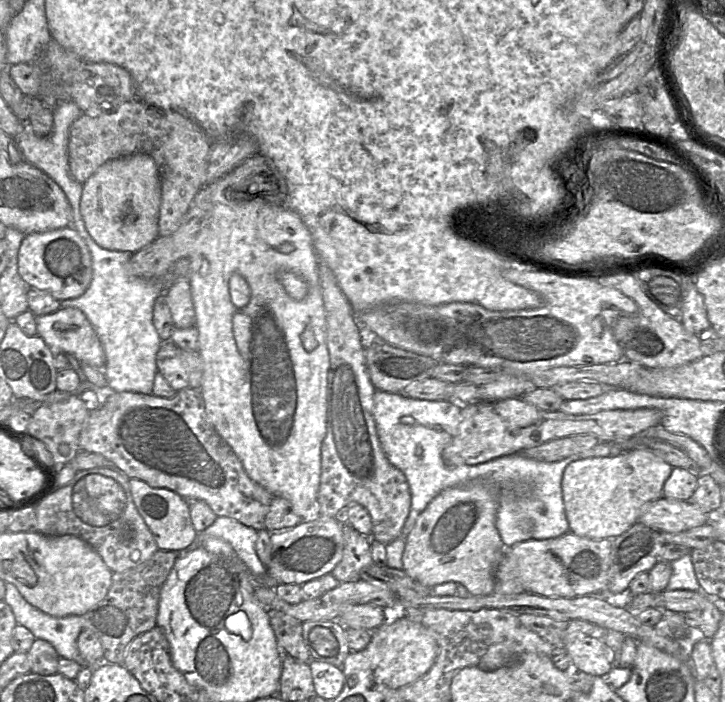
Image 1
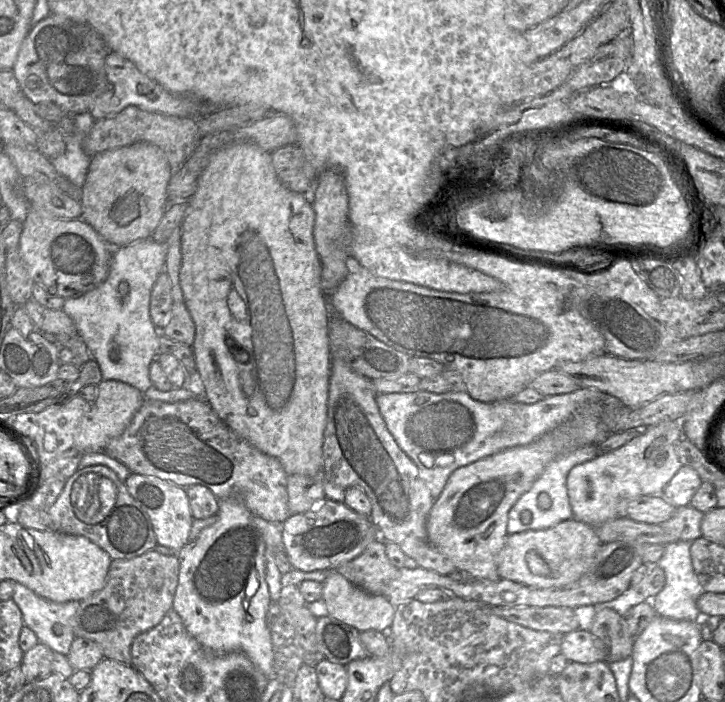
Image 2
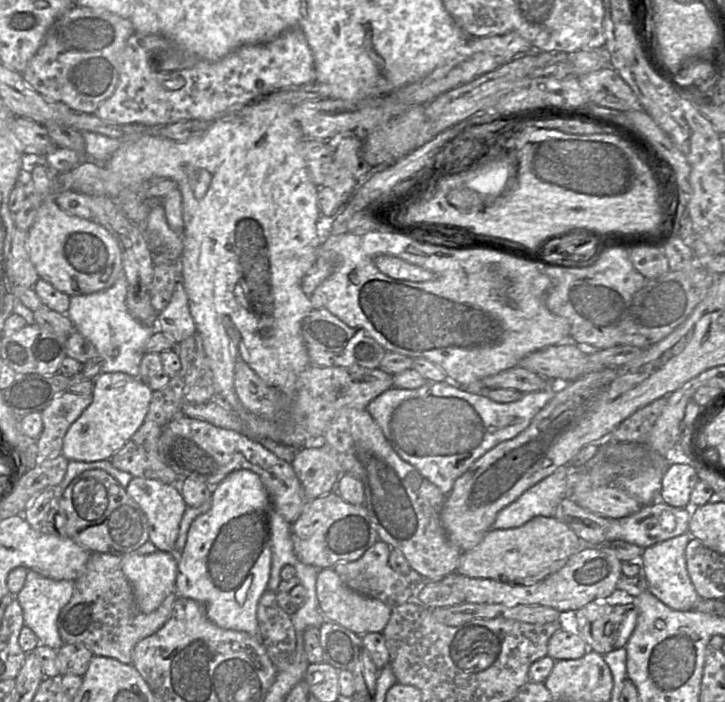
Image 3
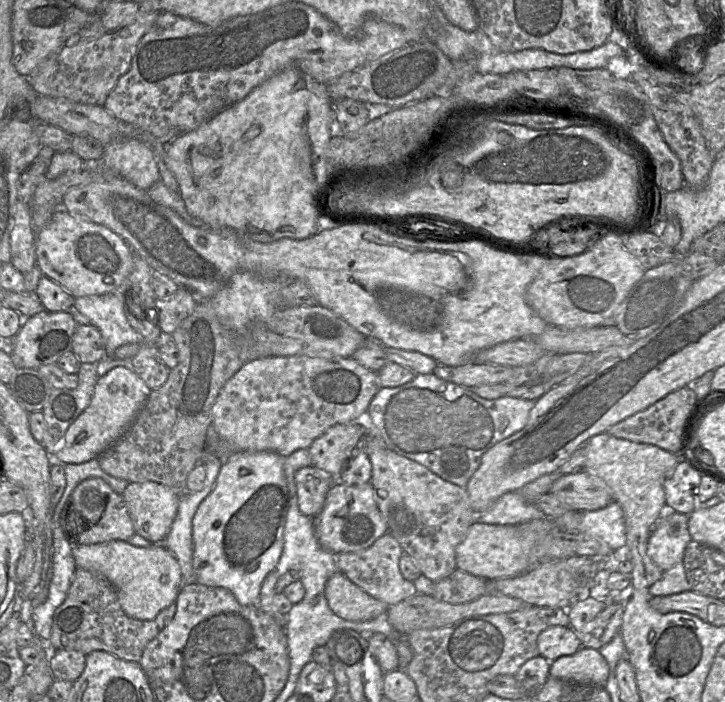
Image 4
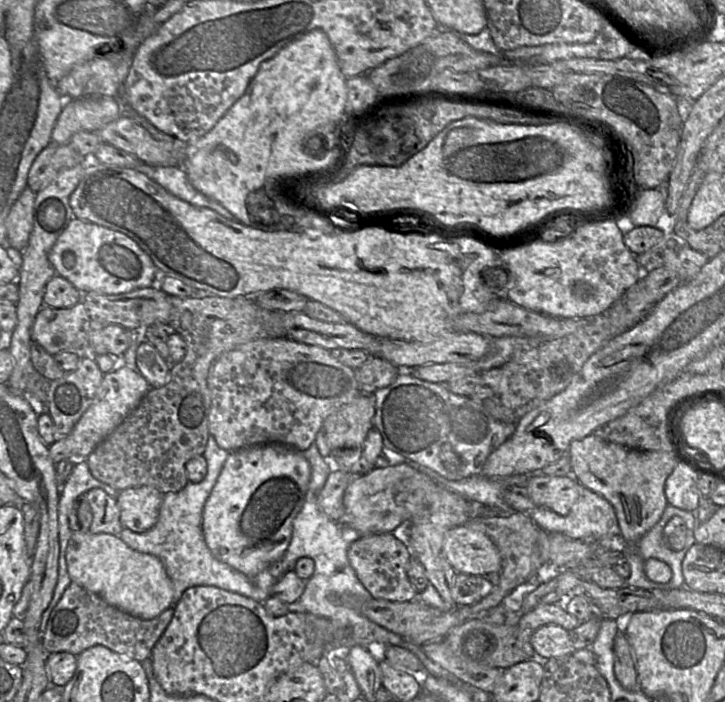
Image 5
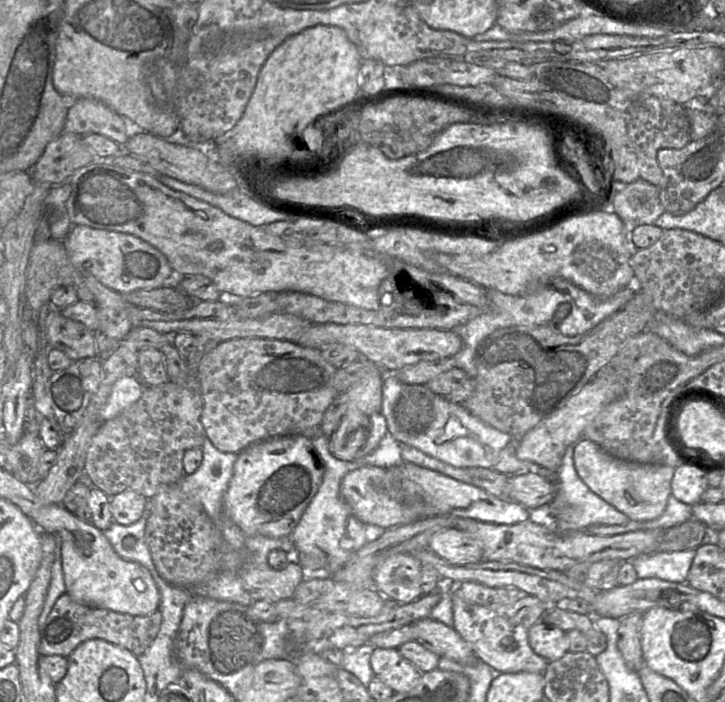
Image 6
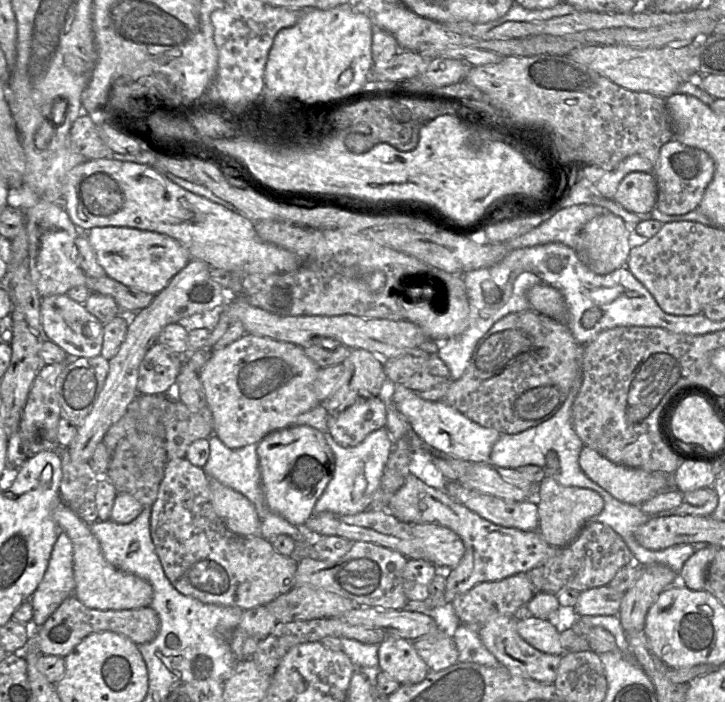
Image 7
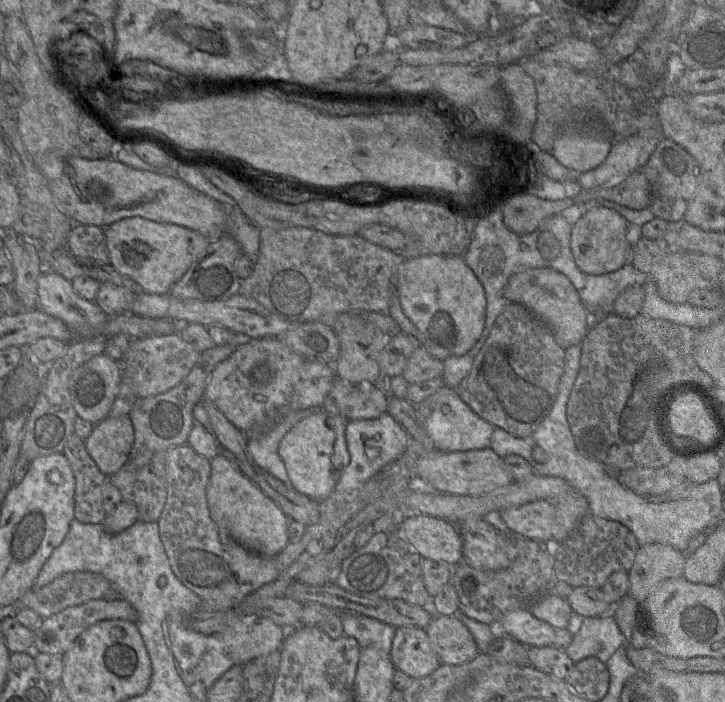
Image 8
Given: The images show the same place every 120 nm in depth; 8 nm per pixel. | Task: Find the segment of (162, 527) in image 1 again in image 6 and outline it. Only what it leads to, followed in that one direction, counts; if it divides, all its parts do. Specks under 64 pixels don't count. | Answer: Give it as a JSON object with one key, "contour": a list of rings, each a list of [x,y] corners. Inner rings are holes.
{"contour":[[[132,490],[109,497],[113,522],[124,526],[138,521],[148,504],[148,499],[145,496]]]}

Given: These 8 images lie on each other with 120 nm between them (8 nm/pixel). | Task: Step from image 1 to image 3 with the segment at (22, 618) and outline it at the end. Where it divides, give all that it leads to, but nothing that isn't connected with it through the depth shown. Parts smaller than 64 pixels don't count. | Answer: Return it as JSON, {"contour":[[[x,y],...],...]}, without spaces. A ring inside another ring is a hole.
{"contour":[[[29,570],[22,589],[15,595],[23,615],[23,623],[30,628],[39,640],[39,644],[58,650],[63,645],[57,627],[61,609],[70,601],[75,581],[54,580]]]}

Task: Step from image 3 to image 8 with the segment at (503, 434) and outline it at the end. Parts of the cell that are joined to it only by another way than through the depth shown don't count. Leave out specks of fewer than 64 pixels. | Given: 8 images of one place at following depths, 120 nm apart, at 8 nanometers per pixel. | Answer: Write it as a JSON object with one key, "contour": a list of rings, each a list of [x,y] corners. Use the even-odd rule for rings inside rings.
{"contour":[[[442,385],[439,388],[440,401],[425,421],[423,428],[432,439],[436,450],[444,452],[461,452],[490,447],[494,426],[474,413],[463,402],[455,389]]]}

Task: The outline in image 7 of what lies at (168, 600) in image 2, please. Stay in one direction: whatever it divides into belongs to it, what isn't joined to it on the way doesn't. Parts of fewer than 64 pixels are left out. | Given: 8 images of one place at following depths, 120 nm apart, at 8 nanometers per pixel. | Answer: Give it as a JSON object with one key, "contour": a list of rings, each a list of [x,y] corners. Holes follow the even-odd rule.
{"contour":[[[74,595],[67,597],[44,624],[34,628],[35,646],[41,655],[67,656],[86,636],[103,631],[123,635],[136,645],[152,641],[159,630],[159,618],[151,607],[126,610],[98,610],[83,605]]]}

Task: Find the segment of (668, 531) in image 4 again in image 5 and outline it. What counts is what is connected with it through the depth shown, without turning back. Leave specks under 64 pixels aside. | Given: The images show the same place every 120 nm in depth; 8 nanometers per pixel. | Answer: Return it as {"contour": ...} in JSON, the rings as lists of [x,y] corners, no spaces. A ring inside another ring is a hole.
{"contour":[[[667,504],[660,520],[637,542],[636,545],[627,545],[622,542],[622,539],[620,537],[620,541],[618,541],[618,543],[622,548],[624,548],[624,559],[627,559],[630,565],[630,576],[626,580],[627,585],[630,588],[643,589],[643,590],[672,590],[672,589],[685,587],[683,571],[682,571],[682,561],[689,548],[692,545],[698,543],[694,538],[693,530],[695,530],[694,511],[681,510],[670,504]],[[674,516],[678,516],[682,518],[685,521],[687,527],[687,539],[685,546],[683,547],[683,549],[678,551],[674,551],[667,548],[662,540],[664,527]],[[650,558],[661,560],[670,567],[672,572],[672,577],[669,582],[663,584],[655,583],[647,578],[644,572],[644,562]]]}

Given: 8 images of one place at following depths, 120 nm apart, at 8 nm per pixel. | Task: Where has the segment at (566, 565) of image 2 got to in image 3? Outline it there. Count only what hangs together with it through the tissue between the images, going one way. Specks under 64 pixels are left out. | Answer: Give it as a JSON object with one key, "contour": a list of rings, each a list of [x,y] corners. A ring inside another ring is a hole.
{"contour":[[[538,516],[518,528],[490,529],[475,548],[461,553],[457,573],[470,578],[533,585],[561,569],[567,559],[582,548],[582,542],[565,523],[554,517]]]}

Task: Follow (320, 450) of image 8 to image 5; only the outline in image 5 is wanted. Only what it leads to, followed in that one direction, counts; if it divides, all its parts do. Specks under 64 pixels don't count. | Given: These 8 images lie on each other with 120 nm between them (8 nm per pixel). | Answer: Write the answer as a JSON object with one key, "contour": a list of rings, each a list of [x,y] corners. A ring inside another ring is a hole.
{"contour":[[[262,444],[229,453],[202,510],[203,537],[217,560],[253,578],[283,557],[291,539],[293,521],[304,504],[311,478],[309,463],[302,452],[281,444]]]}

